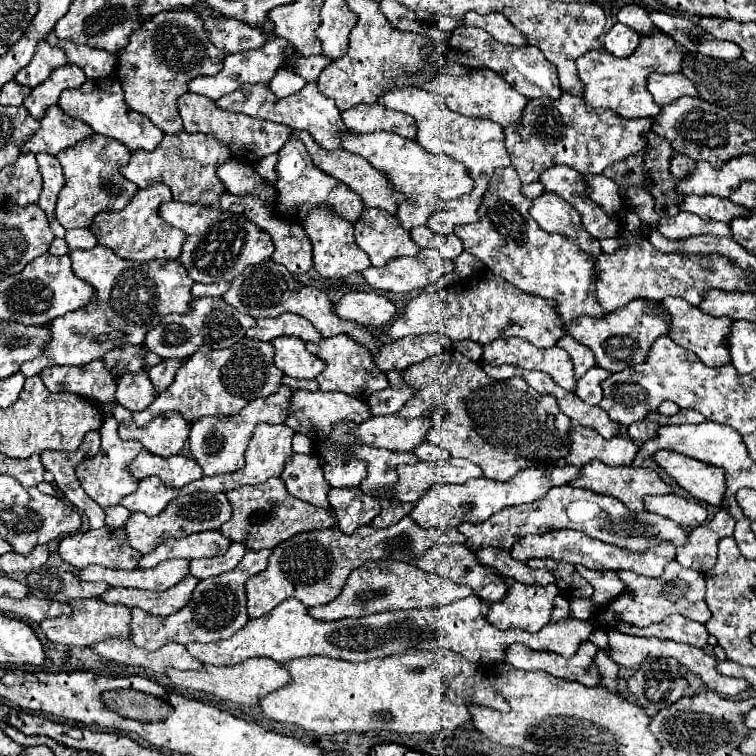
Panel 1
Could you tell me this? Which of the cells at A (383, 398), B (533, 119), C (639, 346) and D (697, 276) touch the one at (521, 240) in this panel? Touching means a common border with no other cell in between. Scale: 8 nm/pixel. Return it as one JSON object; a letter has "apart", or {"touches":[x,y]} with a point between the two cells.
{"A":"apart","B":{"touches":[516,172]},"C":{"touches":[584,315]},"D":{"touches":[594,289]}}

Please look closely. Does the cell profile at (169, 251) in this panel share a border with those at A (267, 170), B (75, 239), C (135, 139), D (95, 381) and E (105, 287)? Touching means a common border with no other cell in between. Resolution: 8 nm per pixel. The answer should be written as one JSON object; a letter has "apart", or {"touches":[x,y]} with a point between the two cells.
{"A":"apart","B":{"touches":[93,234]},"C":"apart","D":"apart","E":{"touches":[131,259]}}

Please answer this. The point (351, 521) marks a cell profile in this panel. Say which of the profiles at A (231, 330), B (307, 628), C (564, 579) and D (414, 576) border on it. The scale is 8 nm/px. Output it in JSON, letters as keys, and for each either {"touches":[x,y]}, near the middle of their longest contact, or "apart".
{"A":"apart","B":"apart","C":"apart","D":"apart"}

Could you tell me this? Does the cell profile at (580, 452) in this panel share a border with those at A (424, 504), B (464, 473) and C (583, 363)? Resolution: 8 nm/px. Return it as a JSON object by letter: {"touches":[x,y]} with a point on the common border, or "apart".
{"A":{"touches":[571,464]},"B":"apart","C":"apart"}

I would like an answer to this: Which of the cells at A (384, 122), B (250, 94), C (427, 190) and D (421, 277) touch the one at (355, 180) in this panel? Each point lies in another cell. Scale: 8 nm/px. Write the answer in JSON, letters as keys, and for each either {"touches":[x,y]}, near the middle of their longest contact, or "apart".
{"A":"apart","B":{"touches":[314,139]},"C":{"touches":[380,172]},"D":"apart"}

